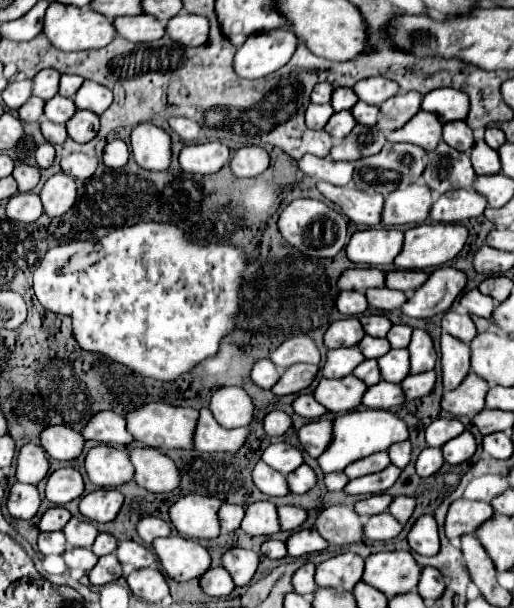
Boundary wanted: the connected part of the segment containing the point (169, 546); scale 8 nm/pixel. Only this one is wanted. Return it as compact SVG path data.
M179 535L157 537L151 547L157 553L161 567L173 581L201 577L211 563L211 557L203 545Z

